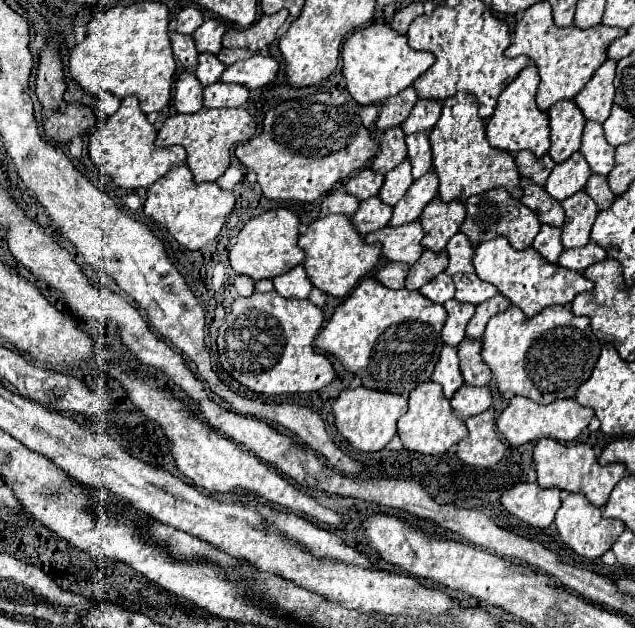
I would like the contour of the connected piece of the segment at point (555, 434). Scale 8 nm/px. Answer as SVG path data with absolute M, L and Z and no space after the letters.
M515 396L511 398L509 406L501 412L497 420L497 430L515 446L527 444L531 440L539 440L543 436L559 440L559 442L569 442L581 434L581 430L589 424L591 418L593 418L593 410L587 406L581 406L575 398L555 400L551 404L535 404L529 398Z

